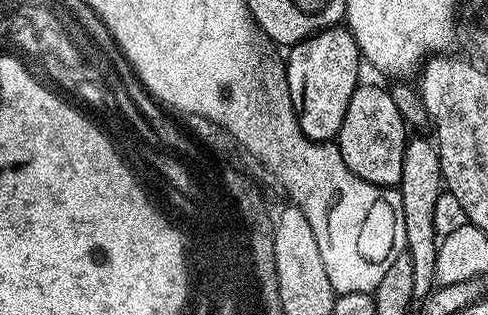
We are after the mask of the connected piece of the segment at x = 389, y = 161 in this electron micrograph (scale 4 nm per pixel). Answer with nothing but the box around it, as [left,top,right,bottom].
[335,84,407,187]

